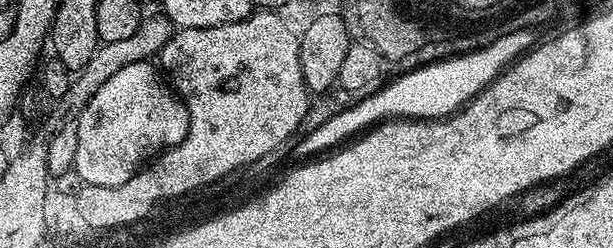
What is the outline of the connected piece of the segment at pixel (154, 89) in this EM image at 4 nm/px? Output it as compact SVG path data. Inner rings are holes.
M140 61L123 67L123 71L115 71L115 75L111 75L111 79L107 79L107 83L103 83L103 87L99 87L99 91L95 91L95 95L85 104L75 124L79 135L79 151L75 151L73 169L77 175L87 184L119 187L141 172L150 159L183 143L189 130L189 112L184 101L167 84L158 66L149 61Z

